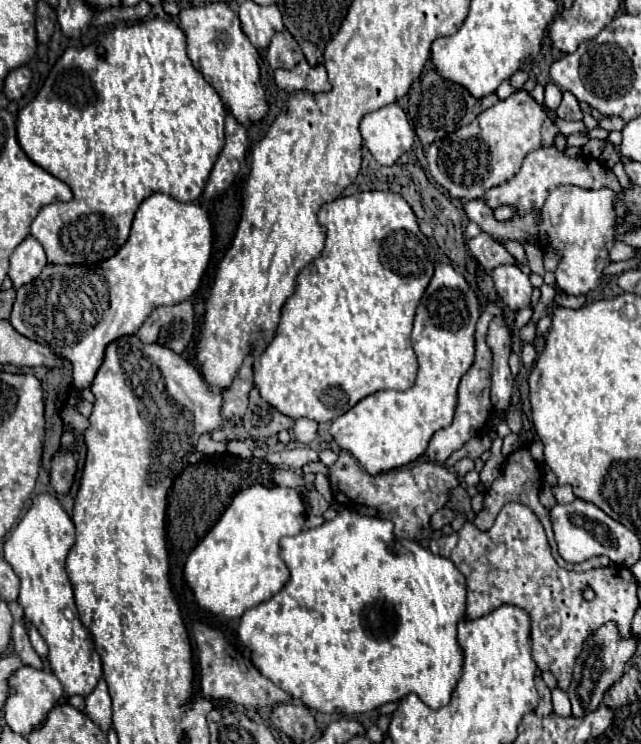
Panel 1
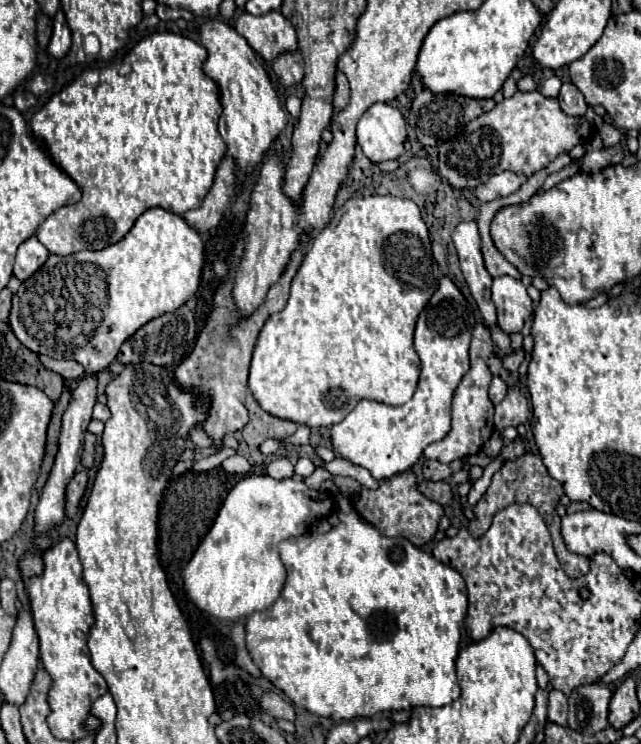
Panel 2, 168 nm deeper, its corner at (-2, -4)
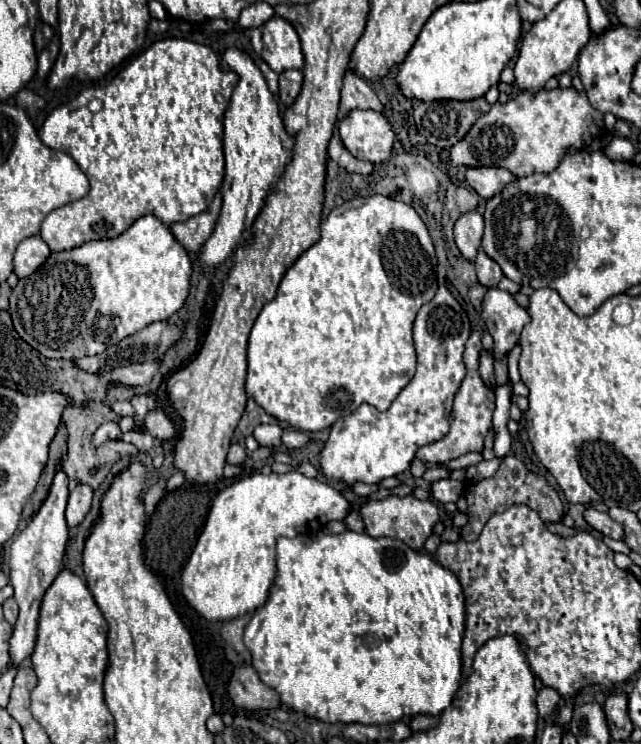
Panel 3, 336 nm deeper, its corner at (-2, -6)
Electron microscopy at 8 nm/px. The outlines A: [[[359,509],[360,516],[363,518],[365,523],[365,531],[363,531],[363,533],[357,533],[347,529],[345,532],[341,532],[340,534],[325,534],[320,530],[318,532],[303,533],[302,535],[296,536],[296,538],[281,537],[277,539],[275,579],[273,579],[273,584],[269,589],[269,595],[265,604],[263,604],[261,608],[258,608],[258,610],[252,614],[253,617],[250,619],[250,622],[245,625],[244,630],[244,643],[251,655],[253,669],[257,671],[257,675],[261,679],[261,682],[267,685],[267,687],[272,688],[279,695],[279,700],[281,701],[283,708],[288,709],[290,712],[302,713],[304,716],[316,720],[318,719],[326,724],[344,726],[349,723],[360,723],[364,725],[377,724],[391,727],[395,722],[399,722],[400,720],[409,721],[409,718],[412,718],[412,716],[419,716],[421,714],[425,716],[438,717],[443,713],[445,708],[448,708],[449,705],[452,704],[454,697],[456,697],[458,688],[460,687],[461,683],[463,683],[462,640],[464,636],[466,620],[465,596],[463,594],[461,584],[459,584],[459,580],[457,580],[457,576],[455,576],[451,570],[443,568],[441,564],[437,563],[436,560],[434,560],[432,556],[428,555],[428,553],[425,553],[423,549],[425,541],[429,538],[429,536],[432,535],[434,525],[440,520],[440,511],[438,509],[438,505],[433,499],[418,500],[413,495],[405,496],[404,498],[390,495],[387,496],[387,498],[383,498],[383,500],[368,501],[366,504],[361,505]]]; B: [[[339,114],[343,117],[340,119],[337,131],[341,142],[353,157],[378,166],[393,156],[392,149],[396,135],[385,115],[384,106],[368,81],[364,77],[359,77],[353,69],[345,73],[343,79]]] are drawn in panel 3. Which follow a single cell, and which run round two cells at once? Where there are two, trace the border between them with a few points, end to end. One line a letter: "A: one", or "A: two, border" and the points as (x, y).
A: two, border (365, 530), (373, 537), (394, 537), (404, 541), (416, 550), (423, 551)
B: two, border (384, 113), (368, 108), (350, 109), (343, 116)

